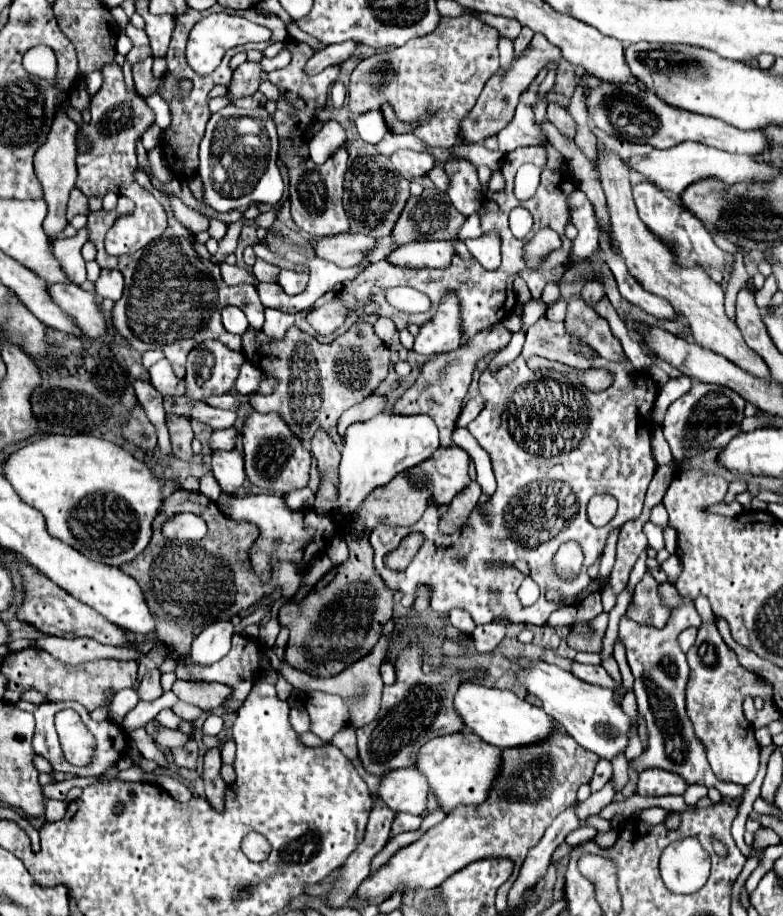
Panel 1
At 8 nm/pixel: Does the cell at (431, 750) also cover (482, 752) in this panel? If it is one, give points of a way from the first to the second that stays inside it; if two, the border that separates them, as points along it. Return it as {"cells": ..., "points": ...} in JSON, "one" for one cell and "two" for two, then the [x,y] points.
{"cells":"one","points":[[455,753]]}

